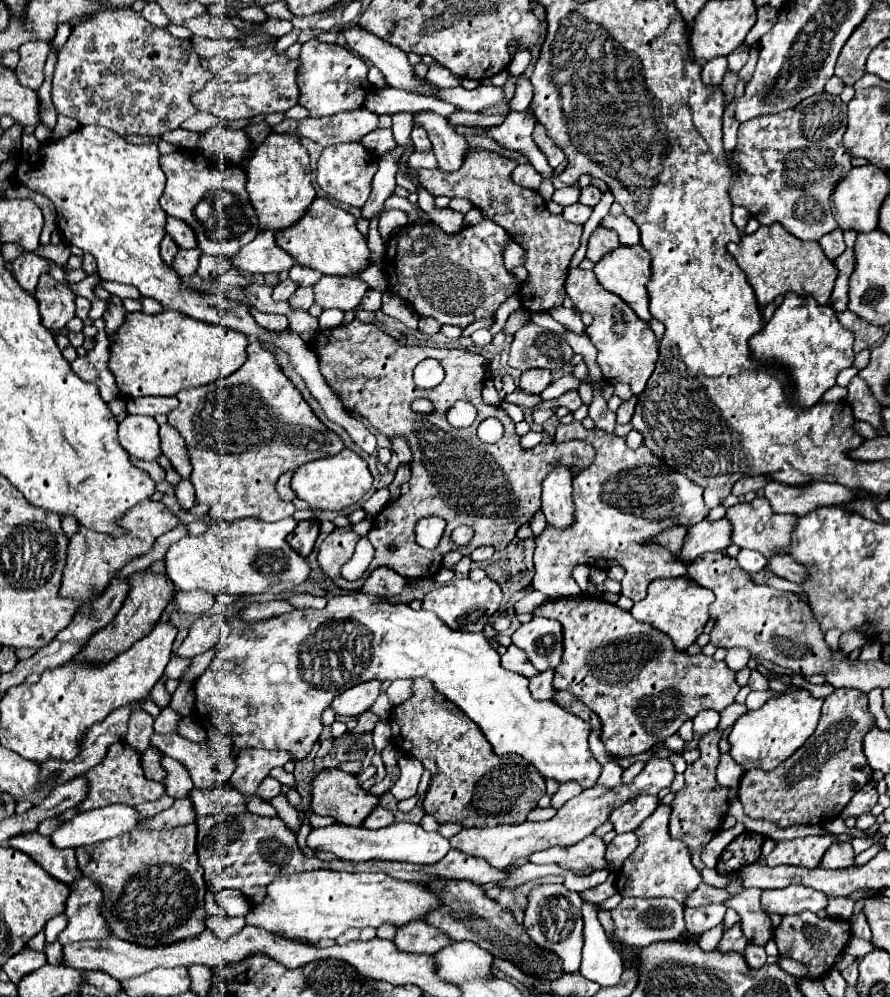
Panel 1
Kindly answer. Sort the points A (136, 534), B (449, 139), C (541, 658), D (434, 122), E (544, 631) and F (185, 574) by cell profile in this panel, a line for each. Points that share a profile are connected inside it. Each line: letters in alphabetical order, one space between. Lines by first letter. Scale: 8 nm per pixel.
A
B D
C E
F

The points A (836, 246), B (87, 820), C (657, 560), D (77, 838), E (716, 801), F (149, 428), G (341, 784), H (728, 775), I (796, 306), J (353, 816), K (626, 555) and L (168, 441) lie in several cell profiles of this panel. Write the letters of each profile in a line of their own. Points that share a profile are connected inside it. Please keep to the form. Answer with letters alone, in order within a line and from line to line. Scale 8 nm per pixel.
A
B D
C K
E
F
G J
H
I
L

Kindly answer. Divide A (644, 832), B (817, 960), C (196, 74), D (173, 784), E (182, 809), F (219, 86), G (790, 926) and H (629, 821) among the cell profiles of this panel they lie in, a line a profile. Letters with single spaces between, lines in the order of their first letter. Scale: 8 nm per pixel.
A
B G
C
D
E
F
H

